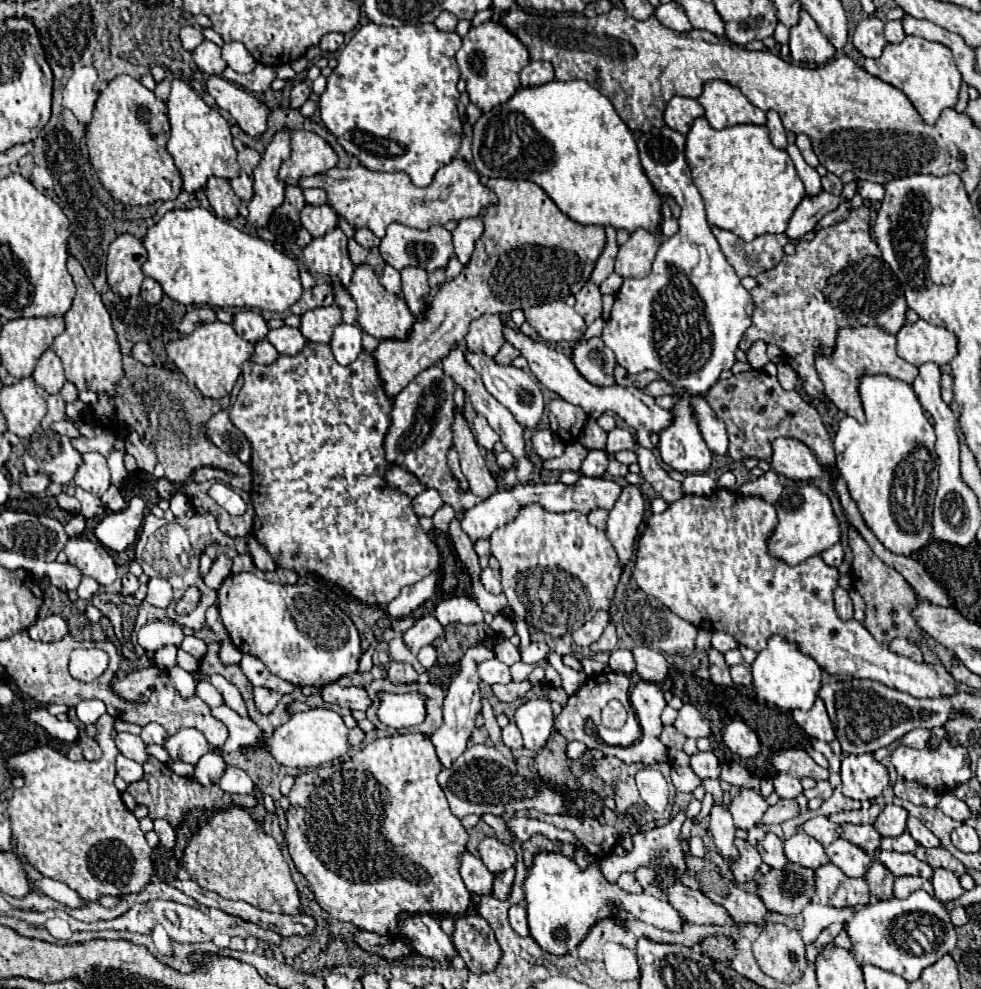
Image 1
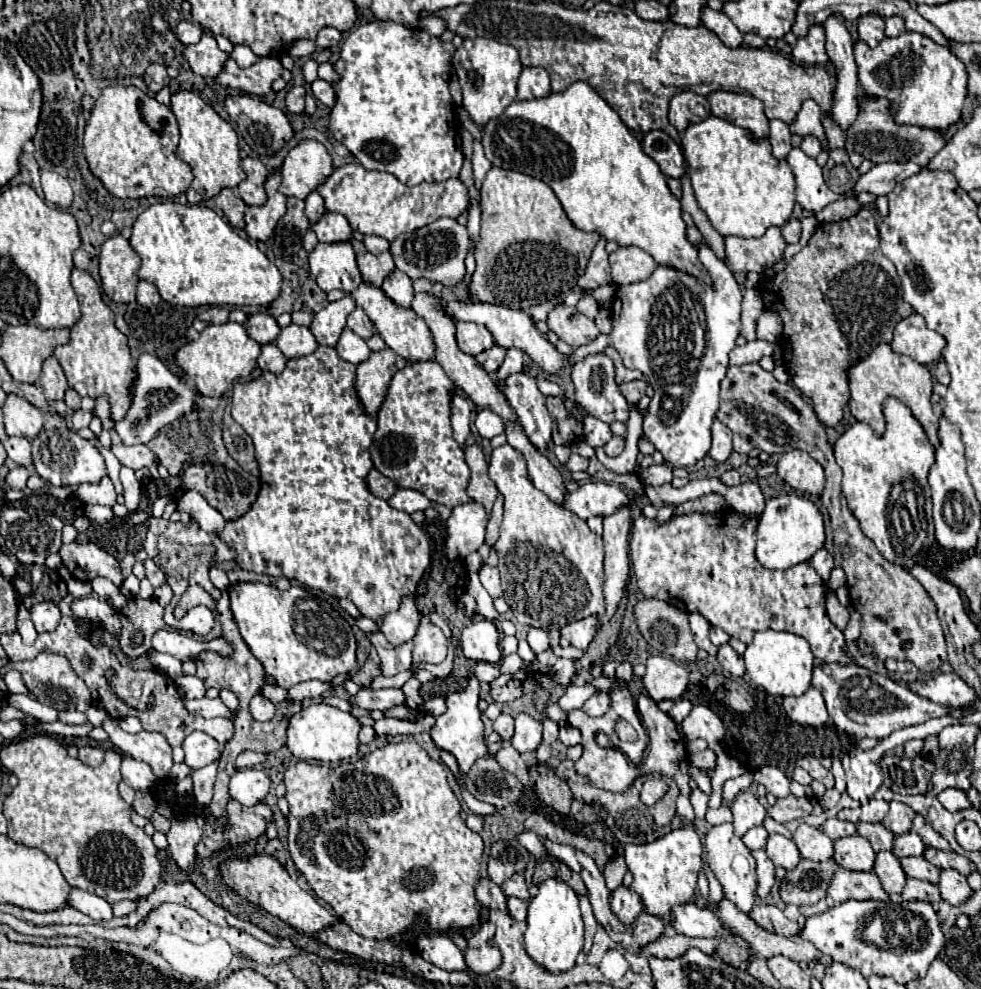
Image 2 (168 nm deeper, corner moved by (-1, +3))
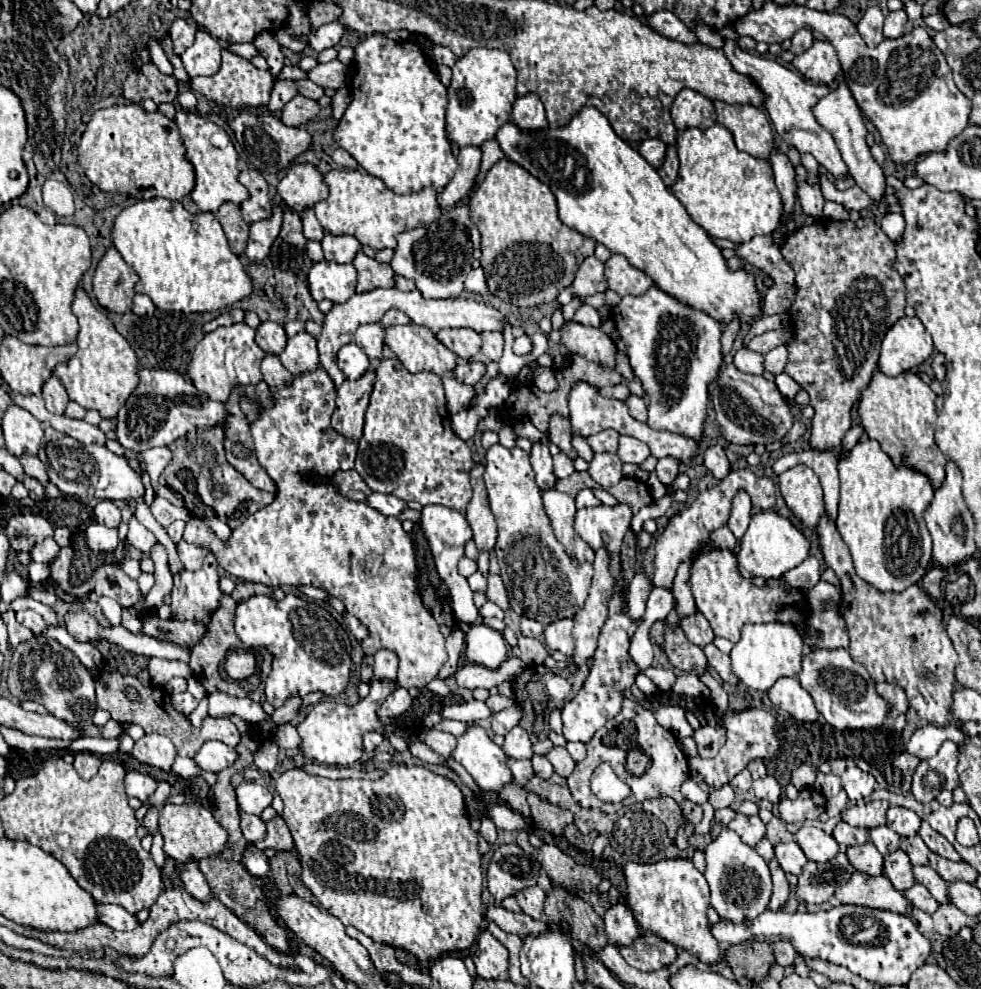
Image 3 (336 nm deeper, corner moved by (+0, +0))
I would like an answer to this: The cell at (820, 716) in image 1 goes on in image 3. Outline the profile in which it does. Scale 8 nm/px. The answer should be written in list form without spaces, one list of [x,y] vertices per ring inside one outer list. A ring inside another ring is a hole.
[[[779,678],[771,690],[767,690],[767,696],[773,706],[789,712],[799,722],[815,722],[819,716],[813,698],[809,698],[809,692],[801,688],[797,678]]]

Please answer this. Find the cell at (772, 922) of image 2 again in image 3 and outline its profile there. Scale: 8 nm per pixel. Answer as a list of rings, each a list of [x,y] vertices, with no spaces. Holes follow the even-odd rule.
[[[779,942],[779,944],[773,944],[773,950],[775,950],[775,958],[777,958],[777,964],[779,966],[793,966],[795,958],[797,958],[797,952],[793,950],[793,946],[789,946],[789,942]]]

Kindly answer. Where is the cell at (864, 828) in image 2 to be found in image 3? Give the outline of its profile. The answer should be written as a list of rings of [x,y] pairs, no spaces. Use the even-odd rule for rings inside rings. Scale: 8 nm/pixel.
[[[877,826],[877,828],[873,828],[871,832],[871,842],[877,846],[877,850],[885,856],[885,854],[891,854],[891,852],[895,852],[897,848],[899,848],[899,836],[893,832],[893,830],[889,830],[887,826]]]

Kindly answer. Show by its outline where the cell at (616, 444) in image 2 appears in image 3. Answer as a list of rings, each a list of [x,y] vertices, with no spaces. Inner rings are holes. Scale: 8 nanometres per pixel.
[[[595,454],[595,458],[589,462],[589,474],[601,488],[609,488],[623,478],[621,466],[623,464],[617,454]]]

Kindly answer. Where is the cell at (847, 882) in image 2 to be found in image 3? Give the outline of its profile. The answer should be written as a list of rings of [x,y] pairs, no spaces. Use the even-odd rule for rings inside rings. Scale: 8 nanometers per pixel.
[[[855,872],[847,884],[843,884],[835,898],[841,904],[857,904],[867,908],[889,910],[897,914],[911,916],[911,904],[903,892],[895,890],[887,876],[869,876]]]

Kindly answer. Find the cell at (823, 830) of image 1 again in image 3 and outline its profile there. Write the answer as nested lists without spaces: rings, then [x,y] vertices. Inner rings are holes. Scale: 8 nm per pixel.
[[[839,822],[833,830],[833,838],[839,842],[839,846],[855,846],[855,844],[865,844],[869,842],[869,830],[867,828],[855,828],[849,826],[847,822]]]

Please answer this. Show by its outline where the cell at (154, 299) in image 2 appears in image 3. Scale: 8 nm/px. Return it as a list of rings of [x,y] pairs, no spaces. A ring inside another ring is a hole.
[[[135,294],[131,310],[133,310],[137,316],[145,316],[145,314],[153,314],[153,312],[155,312],[155,304],[151,302],[149,296],[145,296],[145,294]]]

